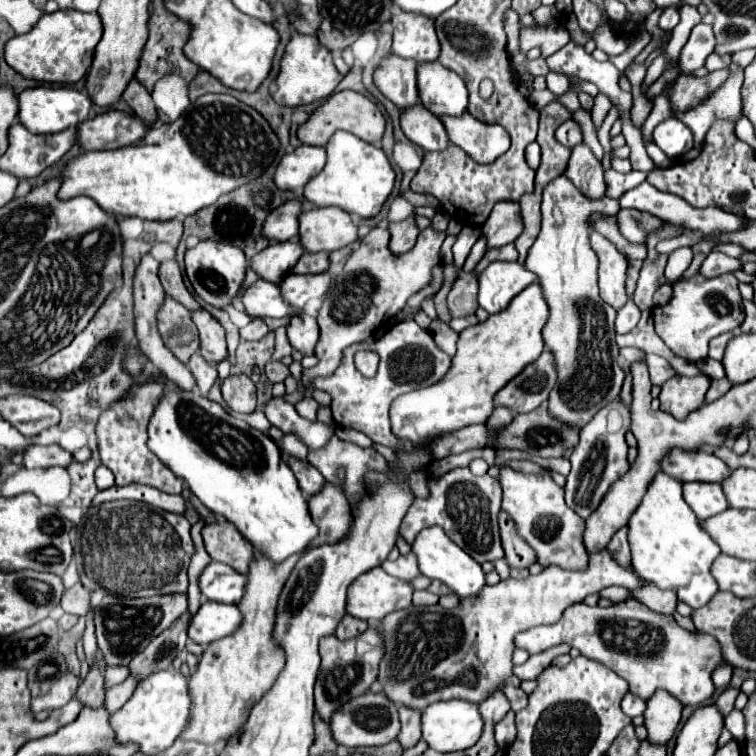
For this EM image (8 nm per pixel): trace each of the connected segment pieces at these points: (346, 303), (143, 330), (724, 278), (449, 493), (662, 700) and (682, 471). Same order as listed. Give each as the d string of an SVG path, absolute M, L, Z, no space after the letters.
M372 228L358 244L358 248L350 254L348 262L344 264L342 278L336 278L334 288L326 294L322 308L318 312L318 326L320 326L320 340L316 344L318 366L304 370L304 386L306 394L304 400L296 404L296 412L306 420L316 420L318 402L312 398L310 382L316 376L330 376L342 358L342 350L356 342L366 340L372 336L384 322L392 320L398 310L404 308L406 300L424 288L432 278L432 268L440 264L440 246L446 234L438 234L430 228L422 230L414 248L394 256L388 248L388 230L386 228Z
M146 254L138 268L136 268L136 276L134 276L134 324L136 324L136 338L138 338L138 344L140 344L140 350L144 352L149 361L160 372L164 372L164 376L174 382L176 386L180 386L182 390L194 390L196 386L192 384L192 374L190 374L189 368L182 364L173 354L166 348L164 342L159 334L158 328L156 328L156 314L160 310L160 306L164 304L164 288L158 280L158 260L154 260L150 254Z
M700 272L692 278L674 282L674 294L668 304L652 310L654 330L664 344L680 358L698 362L708 358L708 342L724 332L736 332L744 322L744 304L738 290L738 278L734 274L722 274L706 278Z
M454 468L442 478L430 480L428 486L430 486L430 498L428 500L416 498L402 520L400 534L408 544L412 544L412 540L422 528L442 526L444 532L476 562L484 564L484 562L494 562L504 558L500 532L496 524L496 516L500 510L500 496L502 496L498 480L490 478L488 474L474 476L468 468Z
M656 690L652 698L648 698L646 710L642 714L644 726L648 730L646 740L650 744L666 744L678 728L682 708L684 708L682 702L674 698L670 692Z
M672 448L662 458L660 470L680 482L722 482L730 472L730 468L714 454L680 448Z

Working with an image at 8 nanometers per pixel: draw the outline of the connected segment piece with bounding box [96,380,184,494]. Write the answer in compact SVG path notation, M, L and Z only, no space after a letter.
M156 380L154 384L144 384L144 386L136 386L132 390L126 392L126 398L112 404L110 410L104 412L104 416L100 416L96 434L98 434L98 448L100 448L100 458L102 464L108 466L116 478L118 486L126 486L126 484L148 484L158 488L160 492L168 492L168 494L180 494L184 480L174 476L170 468L166 468L158 456L154 452L150 452L150 448L146 446L146 426L148 420L154 412L154 404L158 404L160 394L164 392L164 380Z

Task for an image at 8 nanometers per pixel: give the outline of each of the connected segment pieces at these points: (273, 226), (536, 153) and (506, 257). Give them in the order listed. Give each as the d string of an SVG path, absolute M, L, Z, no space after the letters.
M288 200L280 208L268 214L262 226L262 236L270 242L286 242L298 238L298 214L302 212L302 202Z
M532 142L532 144L526 148L526 162L528 162L528 166L530 166L532 170L538 168L538 164L540 164L540 146L538 146L536 142Z
M514 243L506 244L504 248L494 248L494 250L488 250L486 252L486 256L480 260L480 264L474 268L476 272L476 276L480 276L482 272L484 272L484 268L495 260L502 260L502 261L516 261L518 259L518 252L515 248Z

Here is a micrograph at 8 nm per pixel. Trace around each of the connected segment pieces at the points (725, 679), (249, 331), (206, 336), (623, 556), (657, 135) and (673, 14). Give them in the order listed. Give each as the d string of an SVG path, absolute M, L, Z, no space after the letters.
M720 666L720 668L712 674L712 678L714 678L714 686L716 686L716 688L724 688L724 686L728 686L730 676L732 676L732 668L730 668L730 666Z
M254 318L248 326L244 326L244 328L240 330L242 340L260 340L260 338L264 338L266 334L268 334L268 326L266 326L266 322L264 322L262 318Z
M206 310L194 312L192 320L194 320L194 324L198 326L198 332L200 332L200 340L202 340L200 354L204 356L204 360L212 366L226 360L228 352L226 352L224 328L220 326L220 322Z
M620 528L614 538L610 540L610 544L606 546L606 550L612 554L612 558L622 566L628 568L630 566L630 548L628 548L628 538L626 538L626 528Z
M674 116L660 122L654 128L652 138L668 158L678 158L684 152L692 150L692 132L690 132L690 128L684 122L676 120Z
M666 8L660 16L660 28L674 28L678 24L678 10L676 8Z

